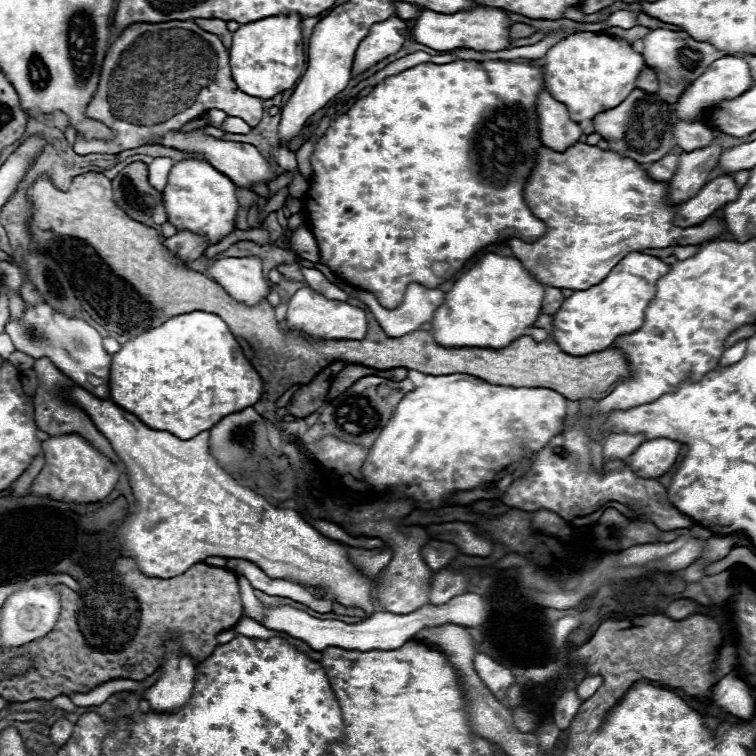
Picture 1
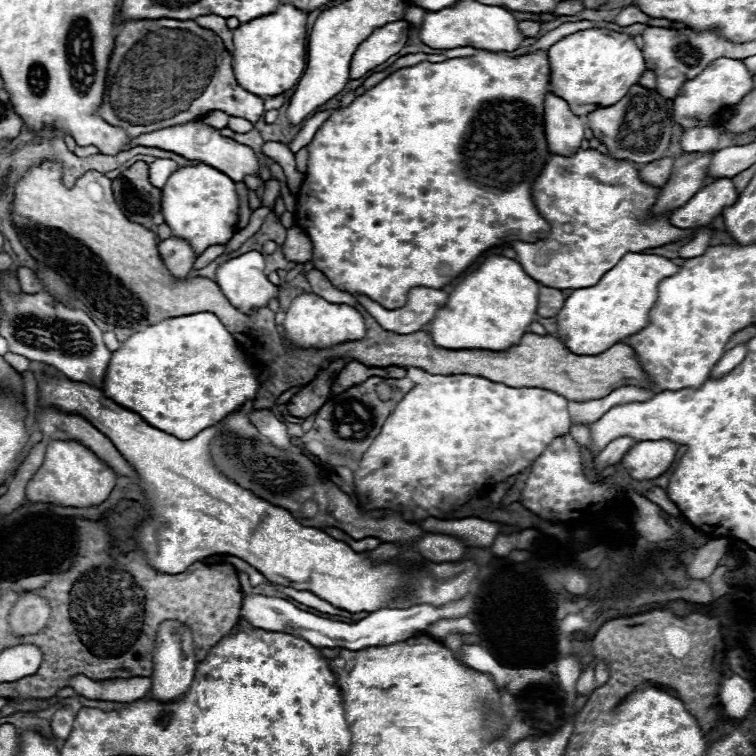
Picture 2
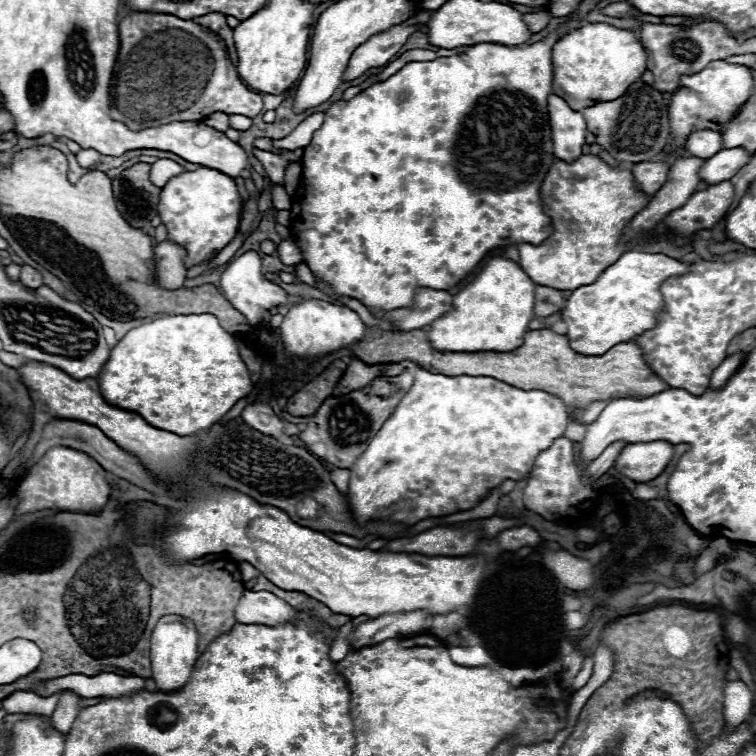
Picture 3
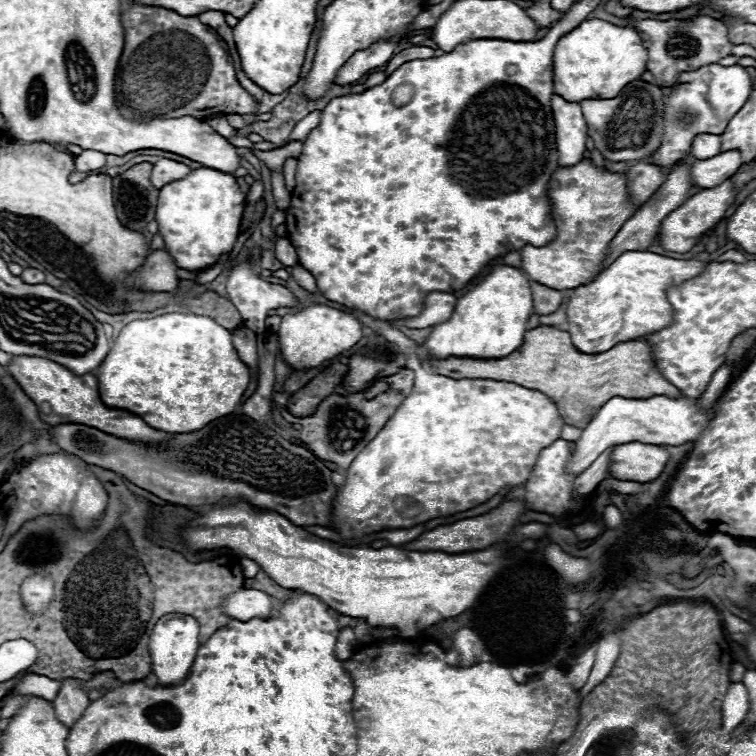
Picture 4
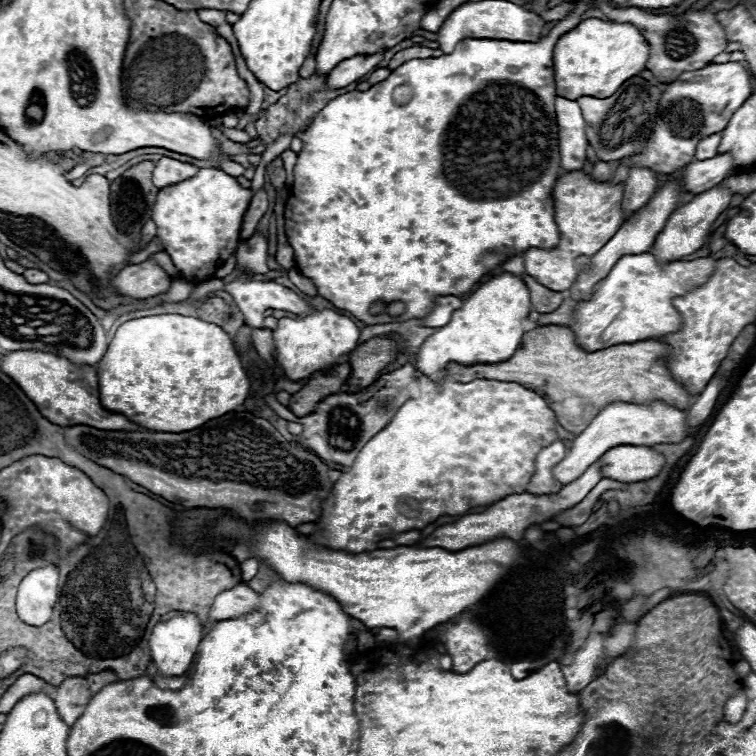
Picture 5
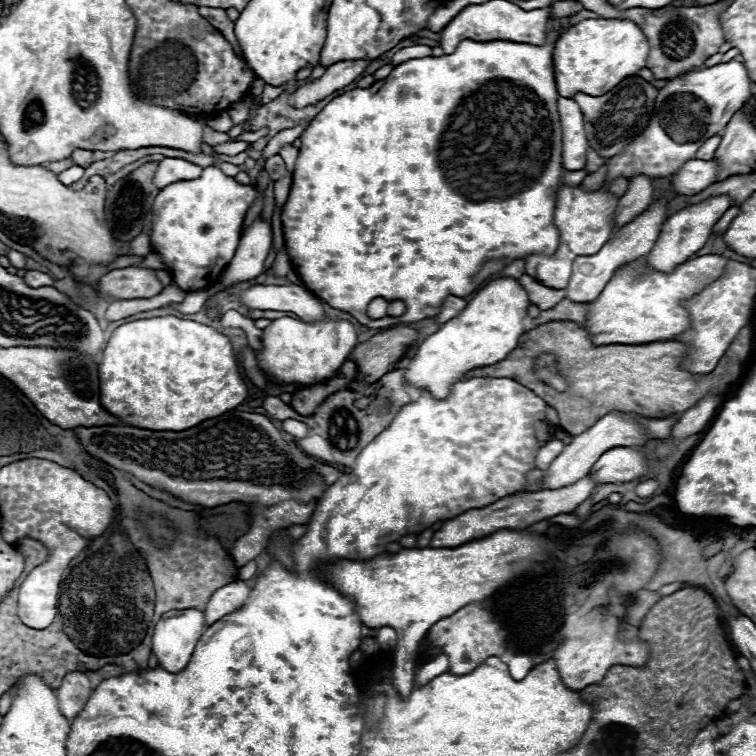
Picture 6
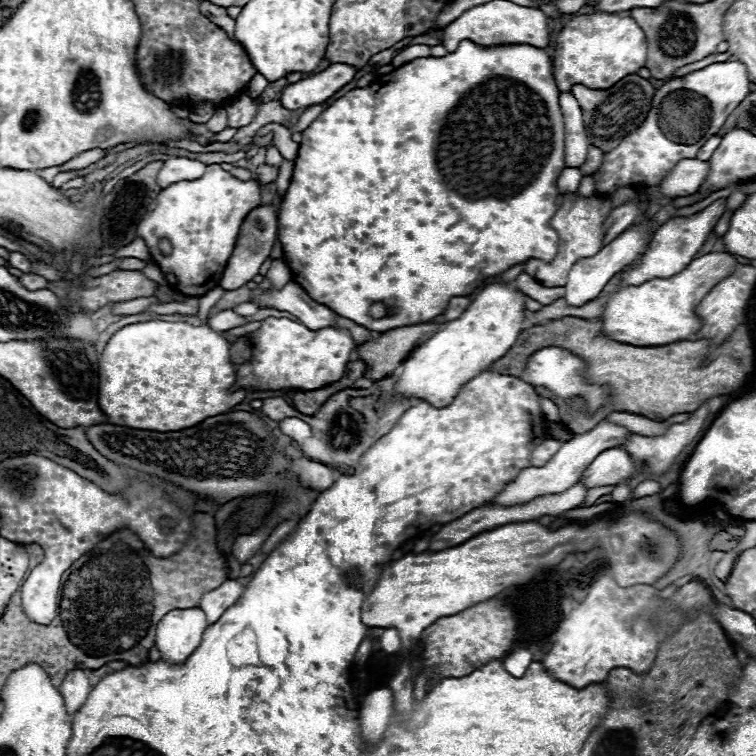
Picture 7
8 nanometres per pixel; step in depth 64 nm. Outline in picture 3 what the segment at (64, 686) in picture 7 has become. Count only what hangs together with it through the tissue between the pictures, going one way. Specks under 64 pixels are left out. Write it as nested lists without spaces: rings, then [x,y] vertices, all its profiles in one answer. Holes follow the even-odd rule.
[[[64,690],[58,704],[56,704],[56,710],[52,714],[52,722],[54,726],[60,730],[60,732],[68,732],[78,716],[78,712],[82,710],[82,704],[80,704],[82,696],[78,696],[76,692],[72,690]]]

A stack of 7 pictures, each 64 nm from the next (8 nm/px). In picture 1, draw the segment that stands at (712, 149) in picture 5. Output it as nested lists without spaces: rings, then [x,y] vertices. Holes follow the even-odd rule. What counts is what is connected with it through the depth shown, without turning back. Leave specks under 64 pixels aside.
[[[678,122],[674,128],[674,136],[678,140],[678,146],[684,152],[692,152],[696,148],[706,148],[716,140],[716,130],[700,124],[700,122]]]

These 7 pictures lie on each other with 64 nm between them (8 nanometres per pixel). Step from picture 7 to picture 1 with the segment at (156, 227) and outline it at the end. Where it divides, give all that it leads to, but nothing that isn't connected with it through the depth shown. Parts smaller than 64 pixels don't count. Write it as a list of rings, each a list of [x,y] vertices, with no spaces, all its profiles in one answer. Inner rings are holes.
[[[204,160],[176,162],[168,174],[168,184],[162,190],[162,198],[168,222],[174,224],[180,232],[196,232],[198,236],[204,236],[204,240],[212,240],[212,244],[216,244],[236,228],[236,186],[228,176],[218,172]]]

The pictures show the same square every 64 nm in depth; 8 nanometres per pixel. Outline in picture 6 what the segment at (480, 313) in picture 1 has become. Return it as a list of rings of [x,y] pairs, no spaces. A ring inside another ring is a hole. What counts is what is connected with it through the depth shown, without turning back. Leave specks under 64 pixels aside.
[[[498,278],[488,282],[474,294],[456,318],[442,324],[438,332],[430,334],[418,346],[414,358],[406,366],[406,384],[432,392],[432,396],[442,400],[452,390],[452,384],[462,380],[466,372],[480,368],[480,364],[496,364],[496,360],[504,360],[504,356],[516,348],[520,336],[524,334],[522,320],[528,306],[530,300],[518,280]]]

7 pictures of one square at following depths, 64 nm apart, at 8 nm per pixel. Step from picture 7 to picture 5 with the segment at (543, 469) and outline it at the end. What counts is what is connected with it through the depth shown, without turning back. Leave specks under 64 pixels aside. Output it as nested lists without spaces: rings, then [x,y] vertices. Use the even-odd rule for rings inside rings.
[[[614,402],[608,404],[592,422],[590,426],[578,434],[572,440],[572,446],[568,448],[564,460],[560,460],[554,466],[554,480],[560,480],[560,484],[570,484],[572,480],[580,478],[608,448],[614,448],[616,444],[668,444],[668,442],[680,442],[686,438],[686,410],[668,406],[664,402],[654,402],[650,406],[638,406],[638,404],[626,404],[626,402]]]

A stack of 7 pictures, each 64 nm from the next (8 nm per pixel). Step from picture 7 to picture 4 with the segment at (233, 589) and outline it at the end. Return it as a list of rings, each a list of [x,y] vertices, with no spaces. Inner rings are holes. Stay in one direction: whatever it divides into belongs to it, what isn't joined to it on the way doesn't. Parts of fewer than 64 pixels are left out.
[[[242,588],[240,592],[234,592],[232,596],[226,596],[222,600],[222,612],[242,622],[252,618],[270,618],[272,616],[270,594]]]

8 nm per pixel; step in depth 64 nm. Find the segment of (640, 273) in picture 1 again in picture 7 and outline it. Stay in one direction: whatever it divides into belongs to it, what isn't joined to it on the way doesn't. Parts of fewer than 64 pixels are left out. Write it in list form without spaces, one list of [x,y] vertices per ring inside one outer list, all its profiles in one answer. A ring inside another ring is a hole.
[[[710,252],[700,258],[694,258],[682,272],[670,278],[652,278],[640,286],[618,288],[606,302],[606,308],[600,318],[604,318],[606,336],[620,340],[624,344],[674,344],[688,340],[702,326],[700,316],[694,308],[700,300],[736,268],[736,258],[728,252]]]

